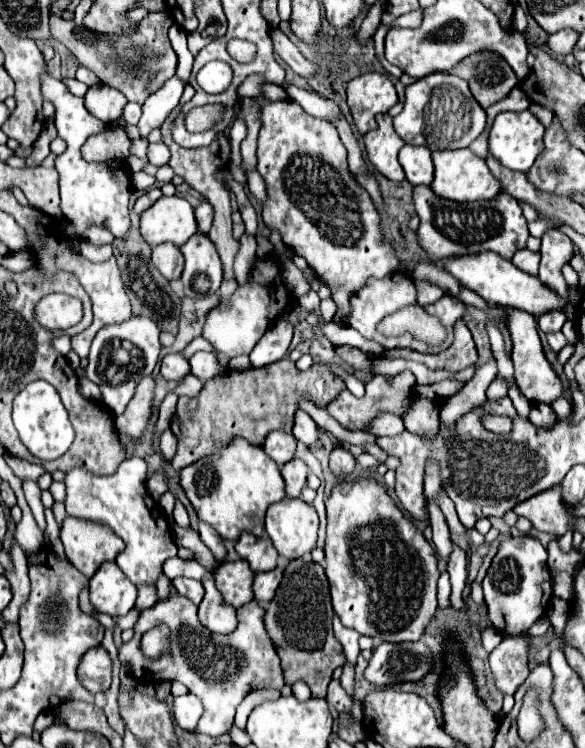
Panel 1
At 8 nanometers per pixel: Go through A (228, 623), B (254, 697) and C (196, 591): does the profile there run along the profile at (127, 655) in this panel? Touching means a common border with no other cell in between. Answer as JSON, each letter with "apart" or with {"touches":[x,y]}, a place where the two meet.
{"A":{"touches":[219,633]},"B":{"touches":[250,692]},"C":{"touches":[187,598]}}

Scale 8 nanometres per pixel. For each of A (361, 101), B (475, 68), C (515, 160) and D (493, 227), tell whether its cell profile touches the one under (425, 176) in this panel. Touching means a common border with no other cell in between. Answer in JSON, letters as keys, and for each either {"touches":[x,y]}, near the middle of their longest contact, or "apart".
{"A":"apart","B":"apart","C":"apart","D":{"touches":[422,184]}}

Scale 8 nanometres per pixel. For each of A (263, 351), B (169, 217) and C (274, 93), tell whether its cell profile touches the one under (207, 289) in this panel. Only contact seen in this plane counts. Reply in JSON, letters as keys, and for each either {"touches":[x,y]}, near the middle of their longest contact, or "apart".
{"A":"apart","B":{"touches":[188,239]},"C":"apart"}

